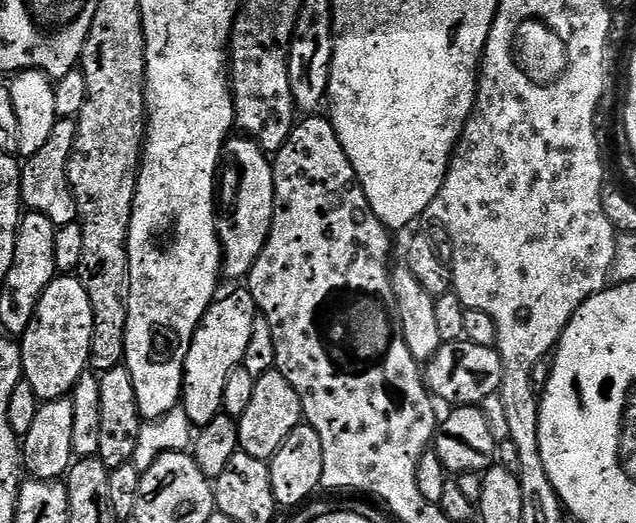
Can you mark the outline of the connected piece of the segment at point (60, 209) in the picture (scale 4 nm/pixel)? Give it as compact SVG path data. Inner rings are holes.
M59 119L47 135L47 143L35 151L35 155L24 158L21 165L21 204L30 213L47 215L55 226L71 225L78 220L77 204L69 187L69 155L73 150L77 123L73 119Z

